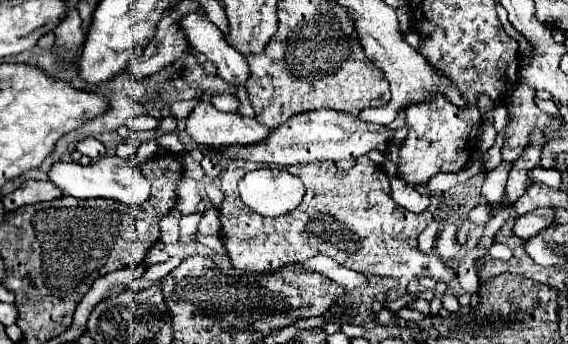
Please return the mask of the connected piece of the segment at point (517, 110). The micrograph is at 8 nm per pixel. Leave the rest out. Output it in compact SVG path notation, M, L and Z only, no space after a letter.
M514 86L508 94L508 110L514 118L514 122L510 122L510 130L502 146L502 156L508 162L514 162L522 154L524 146L530 142L528 136L532 128L540 128L546 136L546 126L550 124L550 116L544 114L534 104L534 92L536 90L526 86Z

